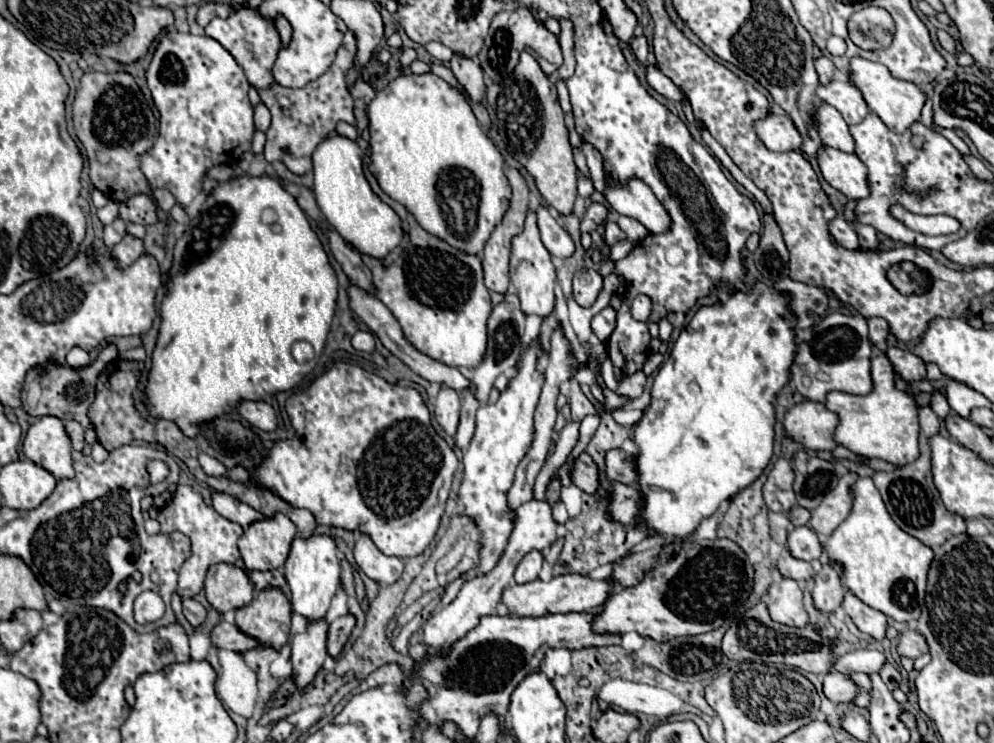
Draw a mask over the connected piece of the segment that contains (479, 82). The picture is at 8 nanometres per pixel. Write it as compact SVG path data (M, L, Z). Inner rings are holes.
M454 53L450 63L452 63L452 71L454 71L456 79L460 81L460 85L468 93L468 97L478 103L482 99L482 95L486 93L486 85L484 85L480 65L474 59L462 57L460 53Z

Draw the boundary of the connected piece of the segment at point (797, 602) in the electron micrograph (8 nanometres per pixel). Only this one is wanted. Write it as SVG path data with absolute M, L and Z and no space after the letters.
M782 579L768 591L768 611L772 621L790 627L806 627L808 615L802 605L802 589L794 579Z

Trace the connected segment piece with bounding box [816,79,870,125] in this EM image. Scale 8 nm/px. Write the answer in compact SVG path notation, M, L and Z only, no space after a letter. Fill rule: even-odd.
M834 79L834 81L830 81L830 85L820 85L816 89L816 95L824 103L836 107L848 125L860 123L870 113L868 105L862 97L862 91L846 79L844 81Z

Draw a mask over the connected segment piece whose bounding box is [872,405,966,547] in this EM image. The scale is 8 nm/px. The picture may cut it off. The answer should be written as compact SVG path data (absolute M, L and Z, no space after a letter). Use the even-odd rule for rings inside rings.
M918 405L918 419L920 419L920 439L922 439L920 457L914 463L904 465L898 471L890 471L890 473L878 471L872 479L874 479L876 489L880 491L880 495L884 499L884 505L886 505L888 513L892 515L894 523L902 531L906 531L912 537L920 539L924 545L928 545L928 547L940 547L952 535L966 533L966 521L964 521L964 517L960 517L956 513L950 513L942 505L940 493L938 493L938 489L936 489L936 485L932 481L928 439L934 437L940 431L940 421L938 421L938 417L934 415L934 411L930 407L920 407L920 405Z

